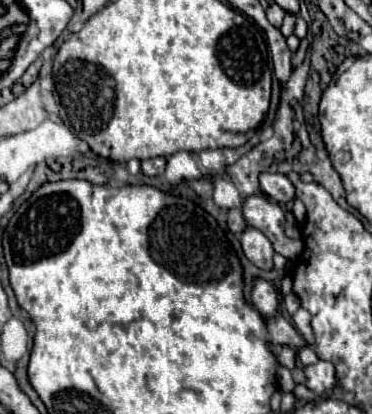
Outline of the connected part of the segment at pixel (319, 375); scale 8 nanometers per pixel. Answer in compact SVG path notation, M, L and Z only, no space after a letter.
M320 360L312 366L306 366L304 374L306 374L306 386L316 394L322 394L322 392L334 388L334 384L336 384L334 366L326 360Z

